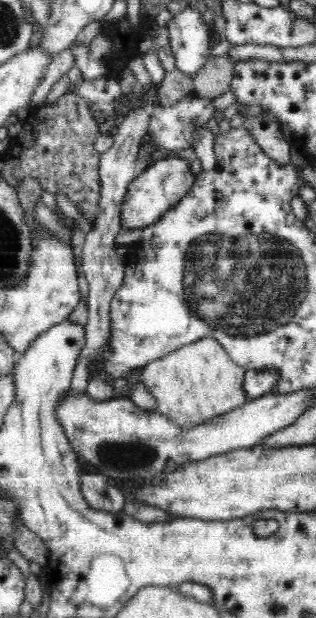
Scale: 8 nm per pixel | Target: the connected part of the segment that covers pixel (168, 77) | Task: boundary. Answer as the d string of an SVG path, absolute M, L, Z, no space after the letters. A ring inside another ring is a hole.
M178 68L167 71L163 81L158 84L158 104L164 106L175 105L186 97L195 95L193 76Z

